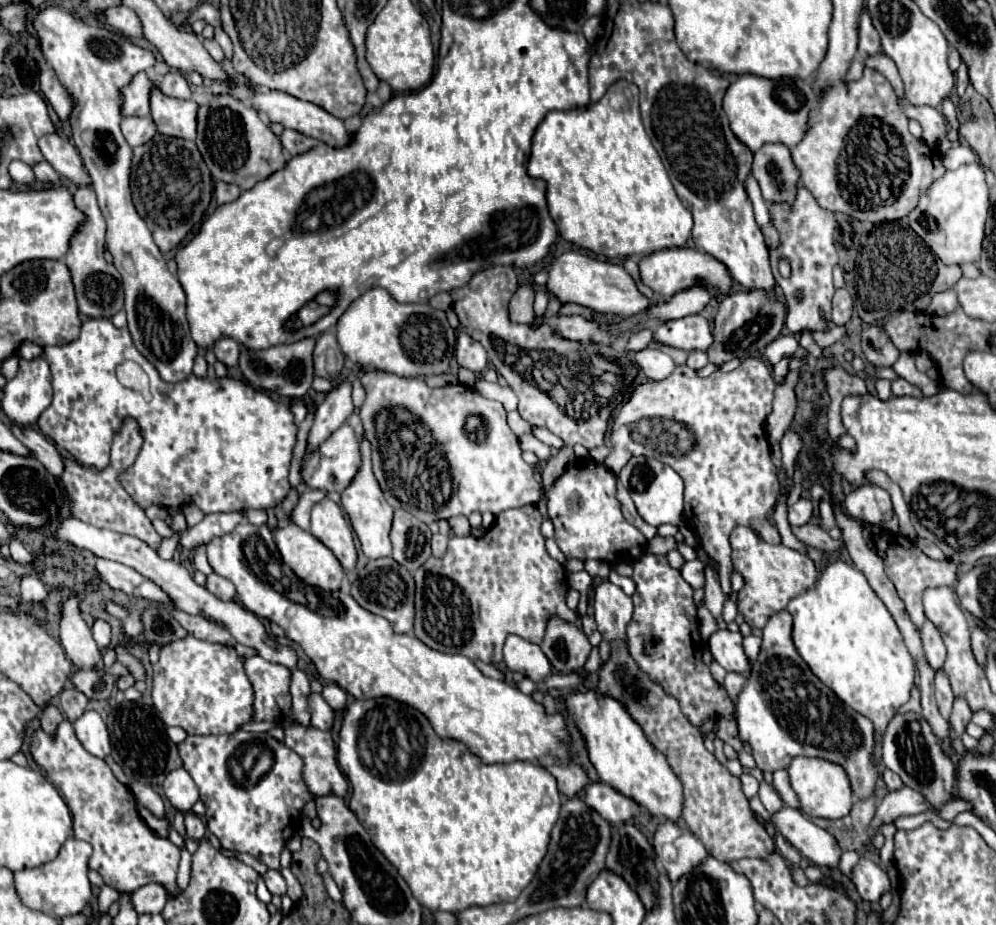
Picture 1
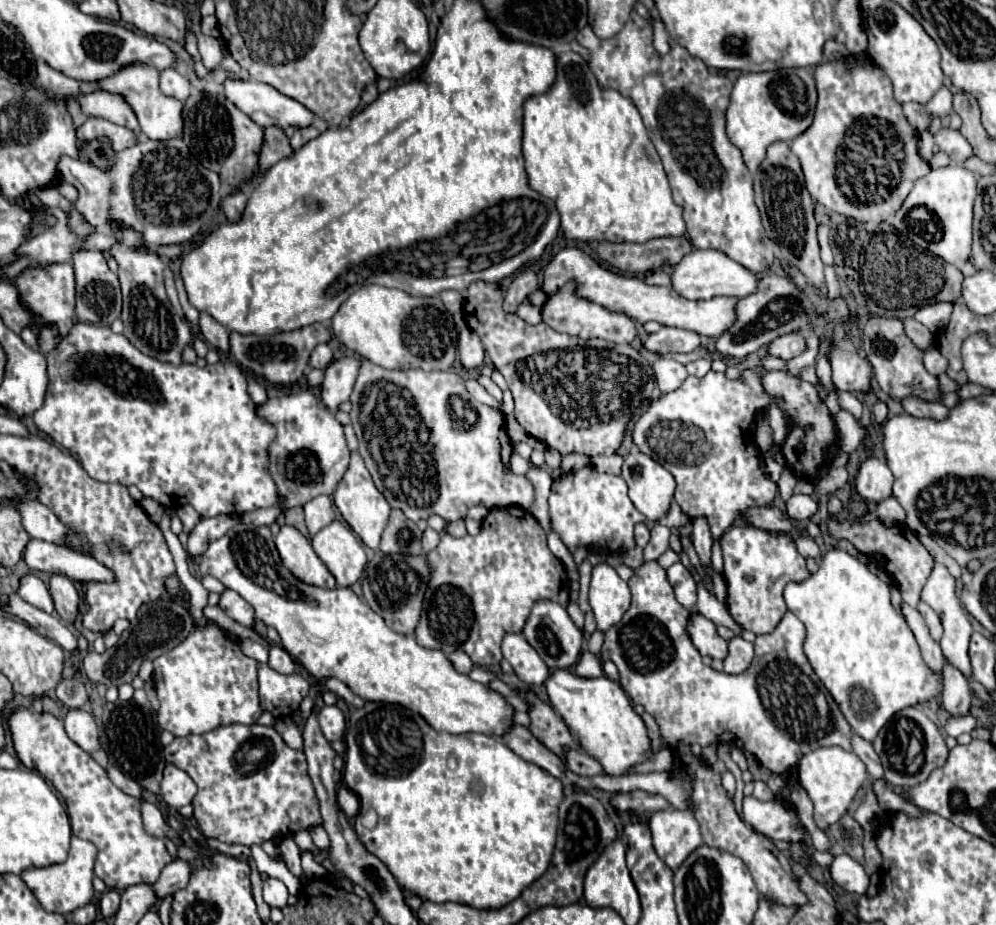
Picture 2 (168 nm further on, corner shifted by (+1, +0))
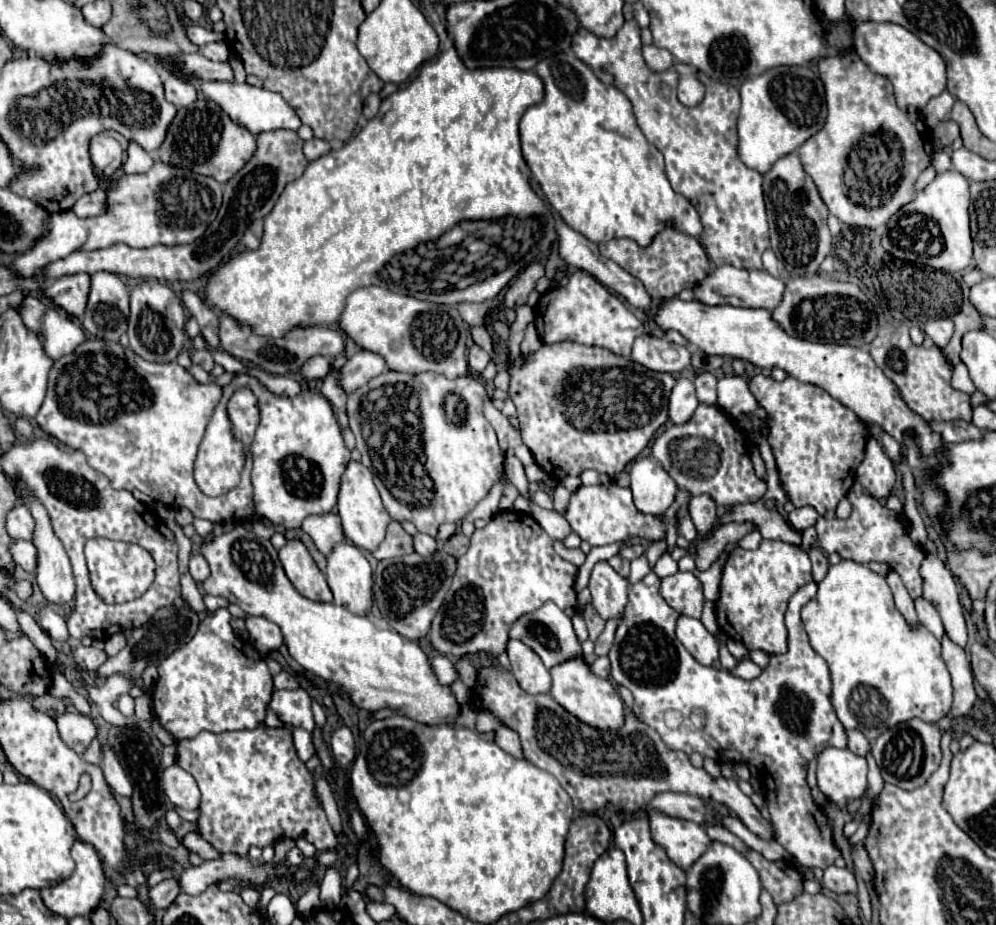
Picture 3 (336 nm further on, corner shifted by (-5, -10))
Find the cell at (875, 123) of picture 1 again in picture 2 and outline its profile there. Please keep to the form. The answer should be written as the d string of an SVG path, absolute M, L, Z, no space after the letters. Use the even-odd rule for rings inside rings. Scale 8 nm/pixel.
M828 61L816 67L814 77L818 89L814 123L790 143L792 153L800 159L806 189L810 197L828 211L836 211L864 223L882 223L888 215L894 215L902 207L914 181L930 173L930 165L918 155L918 135L908 125L900 103L892 95L892 81L880 67L872 63L844 63L842 73L842 61Z

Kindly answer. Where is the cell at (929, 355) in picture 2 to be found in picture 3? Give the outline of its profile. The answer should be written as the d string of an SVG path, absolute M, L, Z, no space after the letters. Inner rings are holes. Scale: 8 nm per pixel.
M958 363L954 367L954 375L952 375L952 387L956 387L958 391L964 391L968 395L972 395L976 391L974 383L970 381L970 375L968 375L968 369L964 363Z

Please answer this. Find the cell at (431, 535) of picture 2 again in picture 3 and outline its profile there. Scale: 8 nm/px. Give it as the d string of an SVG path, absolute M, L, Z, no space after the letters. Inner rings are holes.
M416 533L414 537L414 551L418 555L432 555L432 551L436 551L436 539L424 533Z

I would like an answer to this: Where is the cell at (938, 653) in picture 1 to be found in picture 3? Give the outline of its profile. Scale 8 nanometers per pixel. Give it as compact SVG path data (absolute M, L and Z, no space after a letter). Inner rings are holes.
M918 597L918 599L914 599L914 605L916 605L918 621L920 621L930 633L934 633L938 639L942 639L942 635L944 635L944 625L942 625L942 619L940 619L938 611L932 607L932 603L926 601L924 597Z

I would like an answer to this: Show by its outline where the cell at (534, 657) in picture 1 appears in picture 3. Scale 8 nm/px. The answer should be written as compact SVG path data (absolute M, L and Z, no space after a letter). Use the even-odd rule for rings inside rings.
M510 639L506 645L512 673L518 685L528 693L548 693L552 687L552 677L544 667L542 659L518 639Z

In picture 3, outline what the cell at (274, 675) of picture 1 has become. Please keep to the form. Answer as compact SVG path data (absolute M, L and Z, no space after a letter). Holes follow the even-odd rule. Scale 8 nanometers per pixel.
M294 689L294 691L274 691L270 707L284 725L300 727L312 733L316 723L312 717L310 703L312 699L304 689Z

